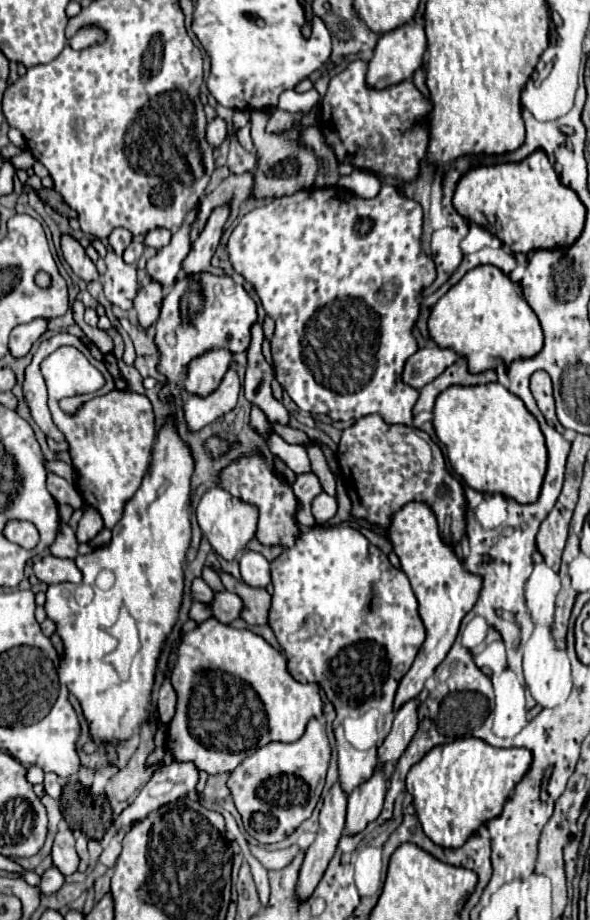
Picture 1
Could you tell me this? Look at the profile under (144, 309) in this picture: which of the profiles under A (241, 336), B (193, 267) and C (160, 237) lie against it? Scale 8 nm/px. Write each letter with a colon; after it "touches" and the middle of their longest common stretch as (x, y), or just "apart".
A: touches (160, 310)
B: apart
C: apart

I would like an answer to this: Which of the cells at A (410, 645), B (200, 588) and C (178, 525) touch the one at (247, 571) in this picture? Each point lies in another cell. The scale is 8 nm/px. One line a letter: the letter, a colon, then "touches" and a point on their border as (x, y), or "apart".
A: touches (270, 572)
B: apart
C: apart

